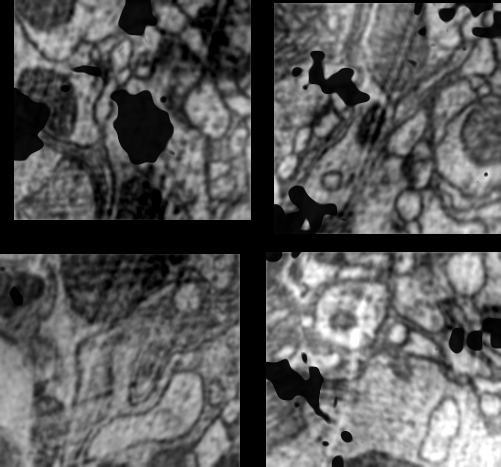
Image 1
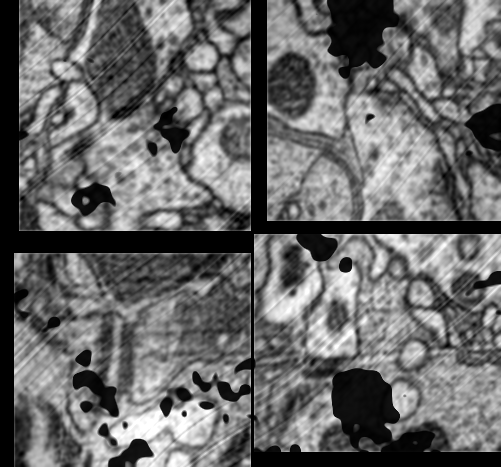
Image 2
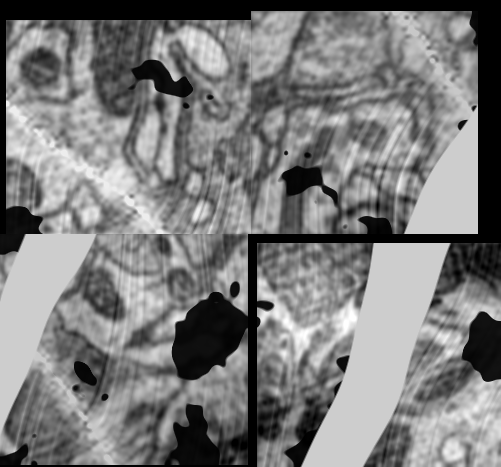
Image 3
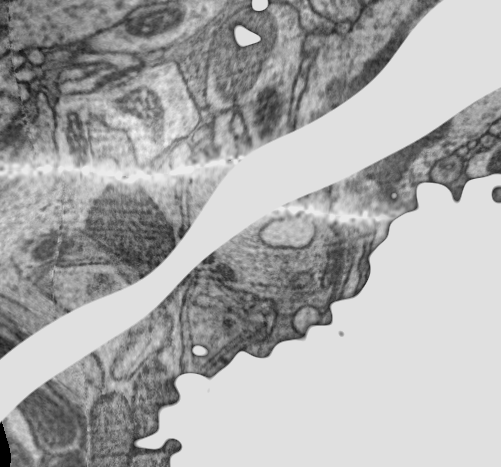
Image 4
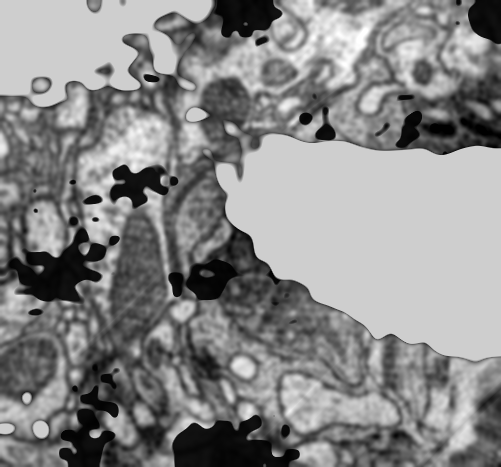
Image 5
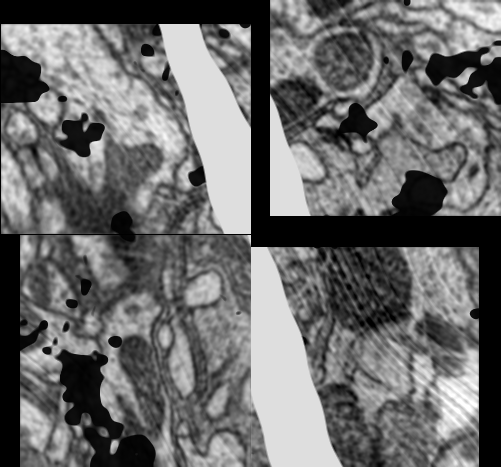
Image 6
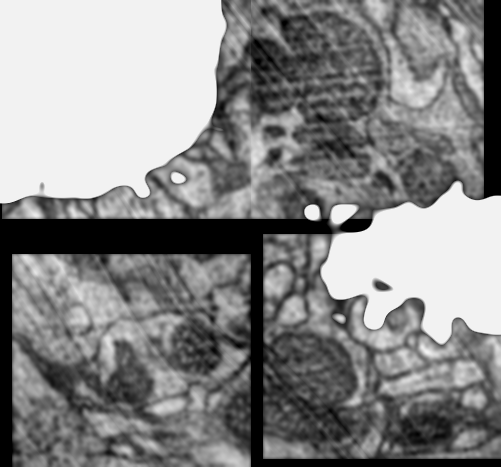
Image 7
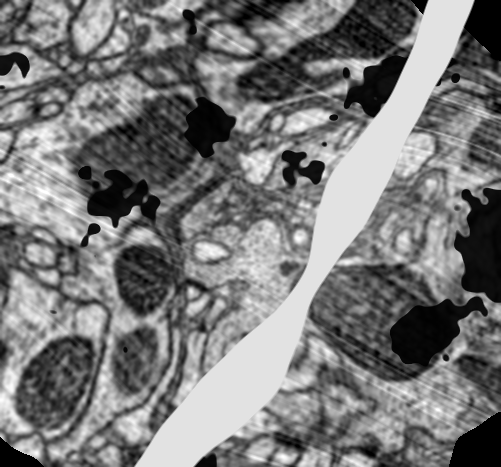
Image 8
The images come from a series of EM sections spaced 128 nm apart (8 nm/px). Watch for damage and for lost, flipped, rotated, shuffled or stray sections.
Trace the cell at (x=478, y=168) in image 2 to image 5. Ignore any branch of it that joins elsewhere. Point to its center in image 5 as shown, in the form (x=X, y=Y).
(x=44, y=230)

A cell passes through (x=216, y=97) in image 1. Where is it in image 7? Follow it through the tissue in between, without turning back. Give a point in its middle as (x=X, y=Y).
(x=247, y=112)

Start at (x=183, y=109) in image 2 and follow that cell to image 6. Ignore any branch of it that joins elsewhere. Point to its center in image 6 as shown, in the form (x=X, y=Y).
(x=46, y=288)

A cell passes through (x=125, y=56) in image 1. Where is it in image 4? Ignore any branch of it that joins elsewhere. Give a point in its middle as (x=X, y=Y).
(x=329, y=0)

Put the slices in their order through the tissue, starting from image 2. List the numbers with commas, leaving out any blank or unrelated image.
2, 5, 1, 8, 6, 4, 3, 7

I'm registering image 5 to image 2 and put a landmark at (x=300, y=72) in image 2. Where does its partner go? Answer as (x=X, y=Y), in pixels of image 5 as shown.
(x=217, y=96)

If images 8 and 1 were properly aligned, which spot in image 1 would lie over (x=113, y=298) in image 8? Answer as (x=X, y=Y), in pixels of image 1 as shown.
(x=58, y=69)

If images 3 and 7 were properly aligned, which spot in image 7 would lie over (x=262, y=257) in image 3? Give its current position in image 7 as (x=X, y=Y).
(x=372, y=63)

